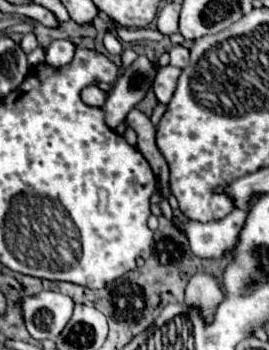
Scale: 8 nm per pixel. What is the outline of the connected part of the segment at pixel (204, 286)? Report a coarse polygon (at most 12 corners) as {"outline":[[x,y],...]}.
{"outline":[[196,273],[186,287],[186,305],[210,319],[224,299],[210,273]]}

